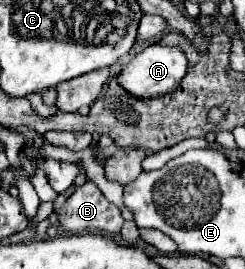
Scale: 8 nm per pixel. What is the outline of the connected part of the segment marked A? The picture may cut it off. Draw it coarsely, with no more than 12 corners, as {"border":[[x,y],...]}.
{"border":[[156,42],[132,58],[118,82],[138,98],[174,92],[188,58]]}

